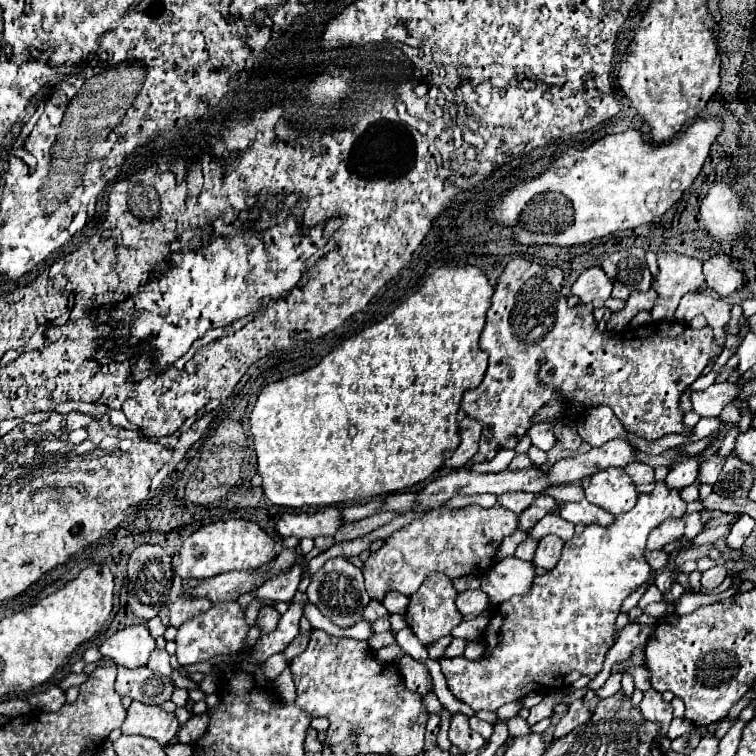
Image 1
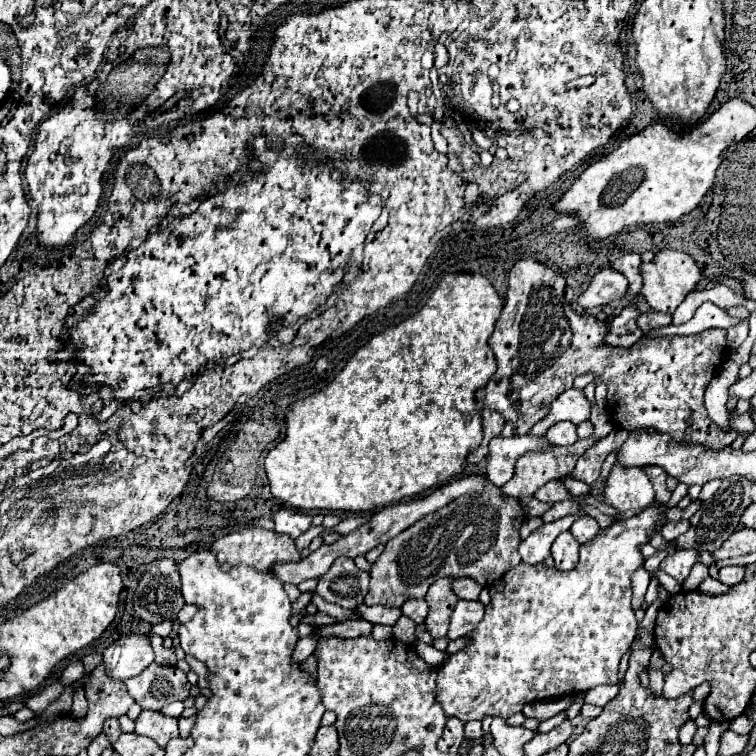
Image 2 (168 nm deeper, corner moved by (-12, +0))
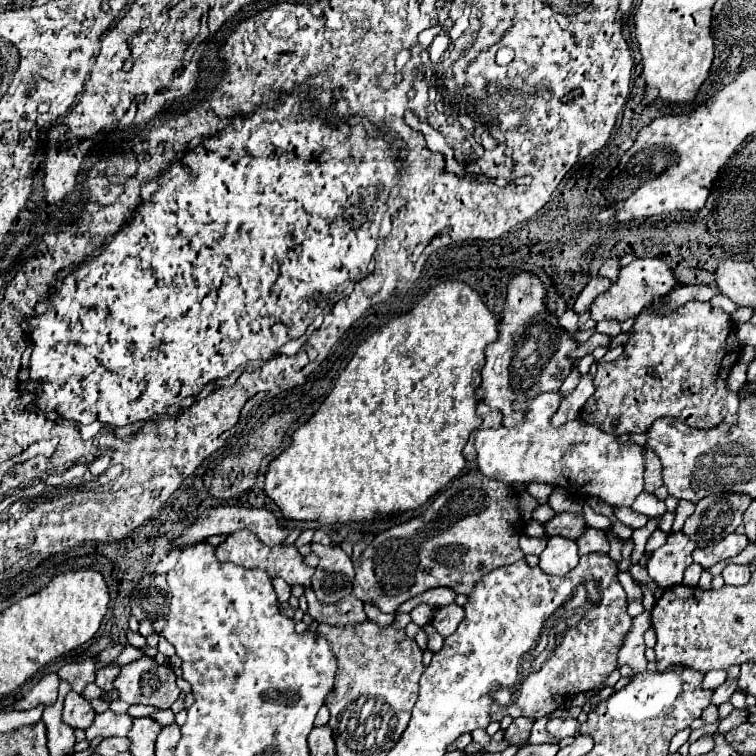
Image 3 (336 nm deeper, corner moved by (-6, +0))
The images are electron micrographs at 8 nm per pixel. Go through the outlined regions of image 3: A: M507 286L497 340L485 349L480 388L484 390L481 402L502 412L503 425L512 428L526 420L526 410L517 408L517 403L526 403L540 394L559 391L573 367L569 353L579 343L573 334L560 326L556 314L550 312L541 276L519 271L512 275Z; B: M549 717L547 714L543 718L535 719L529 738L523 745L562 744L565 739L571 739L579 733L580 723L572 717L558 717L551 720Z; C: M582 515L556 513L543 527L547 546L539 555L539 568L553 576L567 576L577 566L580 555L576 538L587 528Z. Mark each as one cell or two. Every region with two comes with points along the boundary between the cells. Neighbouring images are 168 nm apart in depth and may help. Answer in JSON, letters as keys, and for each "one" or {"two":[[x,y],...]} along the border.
{"A":"one","B":{"two":[[549,719],[545,728],[560,743]]},"C":{"two":[[547,537],[559,534],[570,537],[574,541]]}}

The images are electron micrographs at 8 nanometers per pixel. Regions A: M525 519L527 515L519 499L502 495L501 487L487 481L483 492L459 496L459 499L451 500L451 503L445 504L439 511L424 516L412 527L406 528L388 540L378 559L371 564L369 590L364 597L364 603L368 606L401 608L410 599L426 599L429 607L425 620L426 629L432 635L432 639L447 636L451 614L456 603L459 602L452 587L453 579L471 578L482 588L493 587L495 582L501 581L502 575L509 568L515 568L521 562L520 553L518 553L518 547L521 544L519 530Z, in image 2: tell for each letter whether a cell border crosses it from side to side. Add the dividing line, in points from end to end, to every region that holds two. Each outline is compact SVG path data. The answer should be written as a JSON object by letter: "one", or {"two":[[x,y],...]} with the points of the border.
{"A":{"two":[[452,579],[440,577],[427,590],[425,598]]}}

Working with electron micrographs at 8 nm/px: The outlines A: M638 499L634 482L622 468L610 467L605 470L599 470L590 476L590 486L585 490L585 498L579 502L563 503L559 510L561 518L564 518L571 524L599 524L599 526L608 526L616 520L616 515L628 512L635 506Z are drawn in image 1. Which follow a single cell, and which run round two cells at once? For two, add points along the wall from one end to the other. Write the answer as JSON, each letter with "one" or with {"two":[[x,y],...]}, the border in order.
{"A":{"two":[[585,499],[600,506],[615,515]]}}

